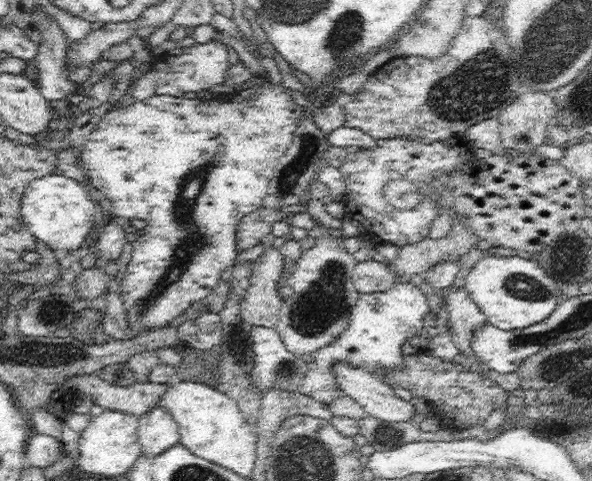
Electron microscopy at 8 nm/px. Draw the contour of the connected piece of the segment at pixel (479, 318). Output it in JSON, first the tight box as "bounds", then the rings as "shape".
{"bounds":[443,285,488,370],"shape":[[[453,285],[443,295],[444,303],[449,310],[448,322],[453,326],[453,333],[450,334],[453,344],[458,352],[470,359],[473,369],[476,370],[480,361],[471,350],[472,338],[474,332],[488,324],[487,318],[473,302],[464,286],[455,288]]]}

